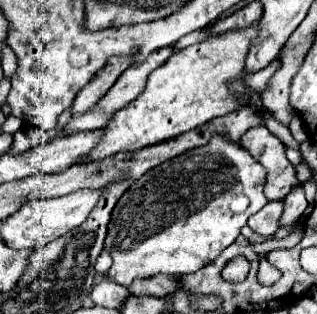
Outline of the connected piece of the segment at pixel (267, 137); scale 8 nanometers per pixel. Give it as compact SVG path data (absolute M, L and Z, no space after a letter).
M266 126L248 130L238 144L266 168L266 182L264 182L266 198L282 200L284 194L288 194L288 188L292 188L298 182L294 166L288 162L284 154L286 150L284 144Z

